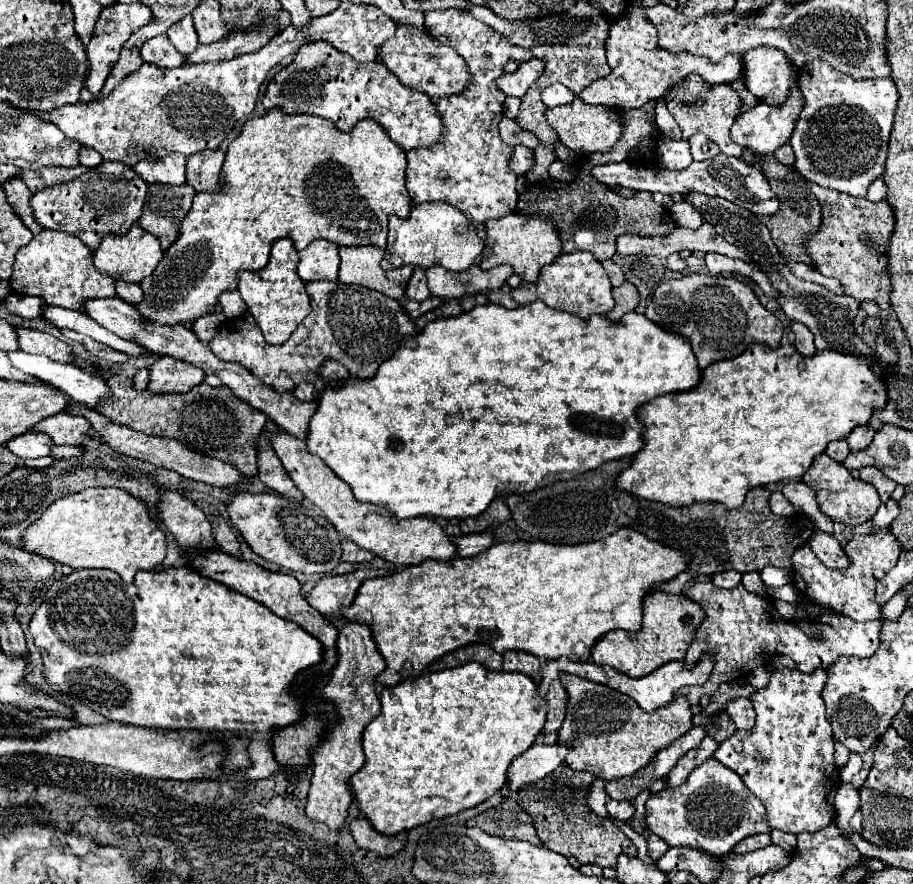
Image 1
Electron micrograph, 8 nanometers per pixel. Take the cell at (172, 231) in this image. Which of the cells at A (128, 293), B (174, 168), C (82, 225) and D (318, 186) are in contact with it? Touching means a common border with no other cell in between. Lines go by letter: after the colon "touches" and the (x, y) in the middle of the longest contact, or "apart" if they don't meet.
A: apart
B: touches (167, 183)
C: touches (143, 203)
D: touches (180, 223)

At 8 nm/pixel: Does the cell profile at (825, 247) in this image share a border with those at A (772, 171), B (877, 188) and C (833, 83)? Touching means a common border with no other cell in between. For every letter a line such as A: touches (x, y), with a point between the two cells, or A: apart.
A: touches (818, 225)
B: touches (874, 201)
C: touches (836, 190)

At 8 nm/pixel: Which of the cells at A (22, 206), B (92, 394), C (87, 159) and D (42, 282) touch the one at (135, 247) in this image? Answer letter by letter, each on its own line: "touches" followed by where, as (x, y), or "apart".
A: apart
B: apart
C: apart
D: touches (99, 270)

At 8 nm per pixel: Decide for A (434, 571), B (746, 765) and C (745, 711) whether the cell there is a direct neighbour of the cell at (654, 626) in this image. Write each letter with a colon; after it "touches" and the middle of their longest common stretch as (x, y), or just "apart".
A: touches (622, 629)
B: apart
C: apart

